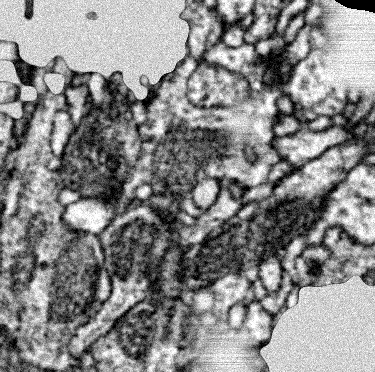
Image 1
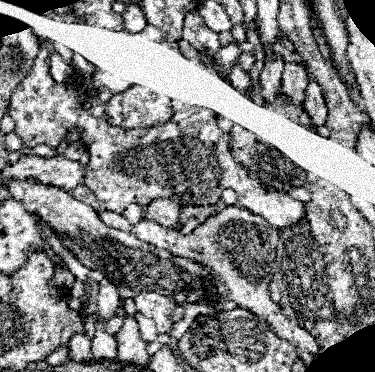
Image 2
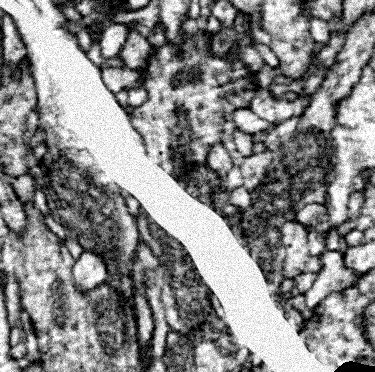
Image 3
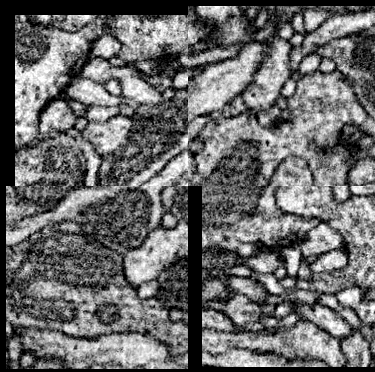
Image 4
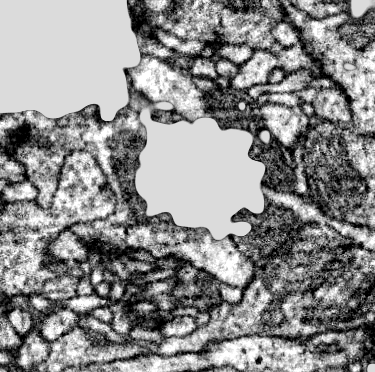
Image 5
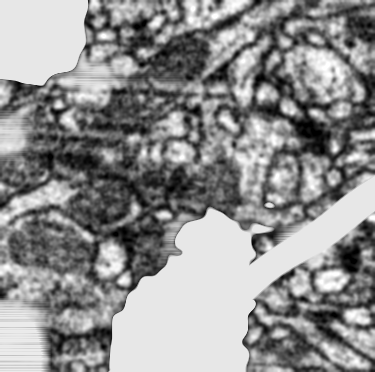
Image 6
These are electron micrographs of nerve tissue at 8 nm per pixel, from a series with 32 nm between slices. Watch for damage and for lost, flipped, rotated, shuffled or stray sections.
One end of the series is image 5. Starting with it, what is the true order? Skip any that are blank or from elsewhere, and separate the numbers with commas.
5, 4, 2, 1, 6, 3

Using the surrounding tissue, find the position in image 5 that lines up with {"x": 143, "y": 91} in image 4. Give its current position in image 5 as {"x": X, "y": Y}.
{"x": 245, "y": 77}

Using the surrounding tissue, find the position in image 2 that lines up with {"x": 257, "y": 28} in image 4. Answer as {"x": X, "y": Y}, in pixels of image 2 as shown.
{"x": 4, "y": 204}

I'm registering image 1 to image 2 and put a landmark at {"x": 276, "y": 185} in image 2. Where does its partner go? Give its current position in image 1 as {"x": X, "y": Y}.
{"x": 94, "y": 185}

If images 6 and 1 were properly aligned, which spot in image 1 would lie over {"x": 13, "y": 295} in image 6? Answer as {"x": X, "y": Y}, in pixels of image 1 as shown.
{"x": 20, "y": 305}

